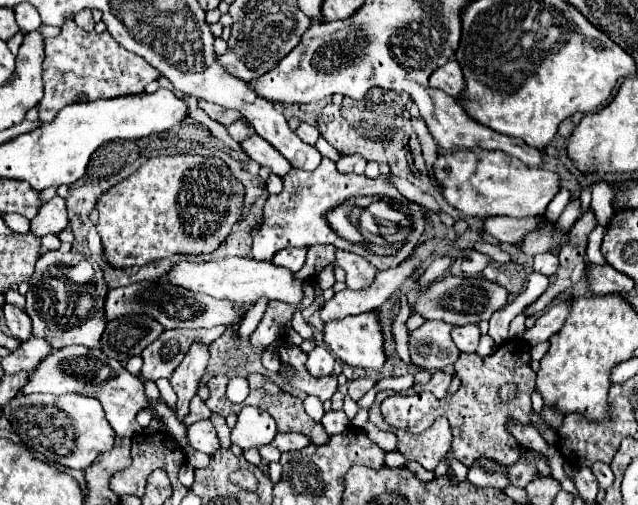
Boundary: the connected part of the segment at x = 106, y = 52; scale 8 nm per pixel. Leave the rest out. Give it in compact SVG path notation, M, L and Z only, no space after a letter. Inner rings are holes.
M66 18L62 24L62 32L56 38L46 38L46 58L42 64L42 74L44 74L44 98L38 104L38 118L40 122L50 122L54 116L68 104L80 102L80 98L86 100L108 100L108 98L118 98L118 96L128 96L128 94L144 94L146 86L154 80L160 78L158 70L154 70L144 58L138 58L136 54L128 52L122 48L108 32L96 34L96 32L84 32L74 24L72 18Z

